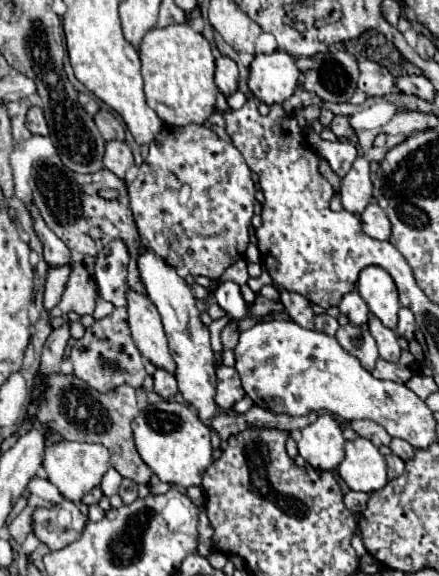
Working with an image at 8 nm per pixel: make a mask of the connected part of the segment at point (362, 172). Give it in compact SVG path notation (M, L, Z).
M358 156L342 178L342 206L352 212L360 214L372 200L372 180L370 180L370 164L364 156Z

